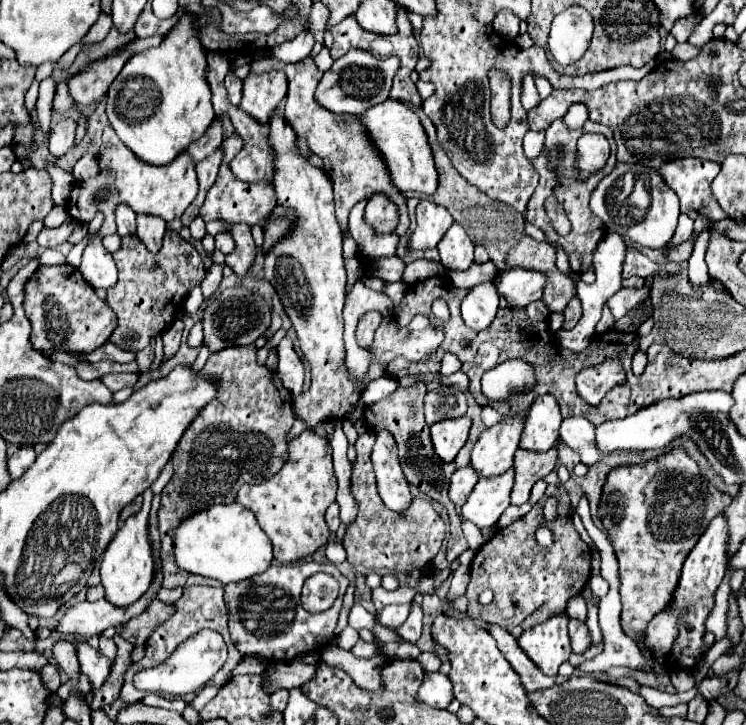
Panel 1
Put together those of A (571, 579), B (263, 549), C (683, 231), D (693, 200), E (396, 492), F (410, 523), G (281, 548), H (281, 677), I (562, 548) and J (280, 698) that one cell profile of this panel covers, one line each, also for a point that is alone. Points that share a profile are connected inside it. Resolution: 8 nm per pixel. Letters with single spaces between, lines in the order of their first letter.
A I
B
C
D
E
F
G
H
J

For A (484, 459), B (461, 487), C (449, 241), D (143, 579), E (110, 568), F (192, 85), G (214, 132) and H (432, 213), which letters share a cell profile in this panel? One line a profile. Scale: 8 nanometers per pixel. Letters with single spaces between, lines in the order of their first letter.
A
B
C
D E
F
G
H

